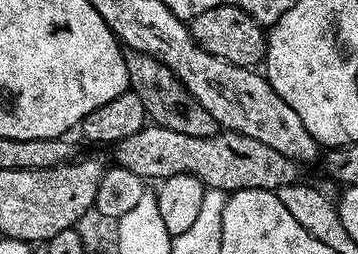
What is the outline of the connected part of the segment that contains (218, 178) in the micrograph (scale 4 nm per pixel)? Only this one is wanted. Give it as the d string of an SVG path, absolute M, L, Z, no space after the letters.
M149 123L135 135L118 141L112 153L112 160L118 166L133 171L141 178L191 175L203 182L206 189L221 189L227 195L238 193L240 189L276 191L282 185L291 185L298 180L299 165L296 162L256 139L228 131L219 131L214 137L192 137Z

